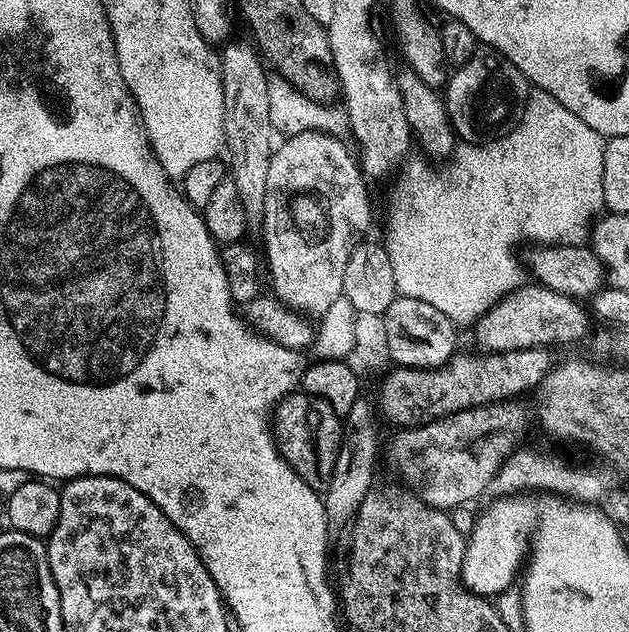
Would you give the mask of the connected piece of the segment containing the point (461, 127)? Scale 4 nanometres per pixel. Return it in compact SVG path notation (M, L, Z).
M478 50L449 77L444 88L446 112L450 115L450 125L454 127L455 137L463 144L490 144L499 139L500 134L509 132L520 122L531 91L532 85L525 74L516 70L516 66L512 66L512 62L508 62L505 56L493 50Z

